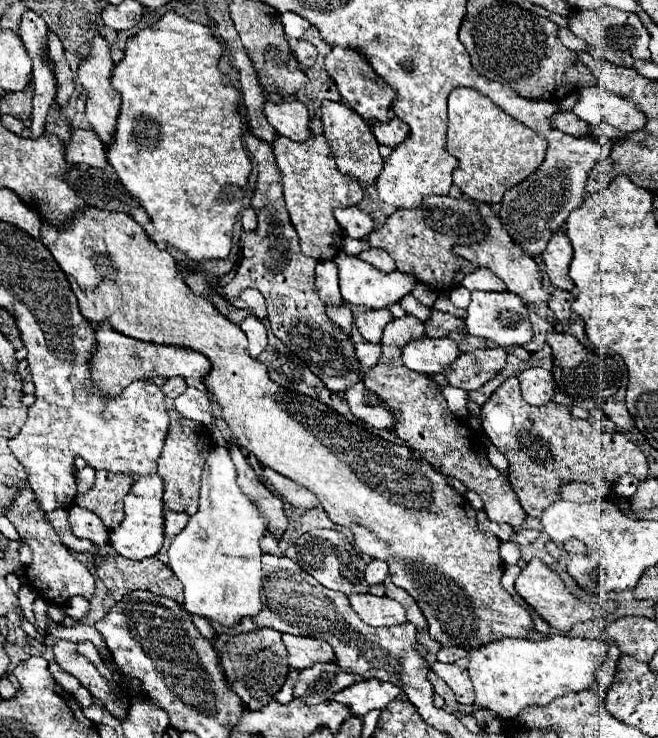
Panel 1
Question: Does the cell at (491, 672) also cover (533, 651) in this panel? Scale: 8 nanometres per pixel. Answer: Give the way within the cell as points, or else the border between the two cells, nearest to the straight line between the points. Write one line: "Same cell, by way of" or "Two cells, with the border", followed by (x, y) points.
Same cell, by way of (512, 666)

